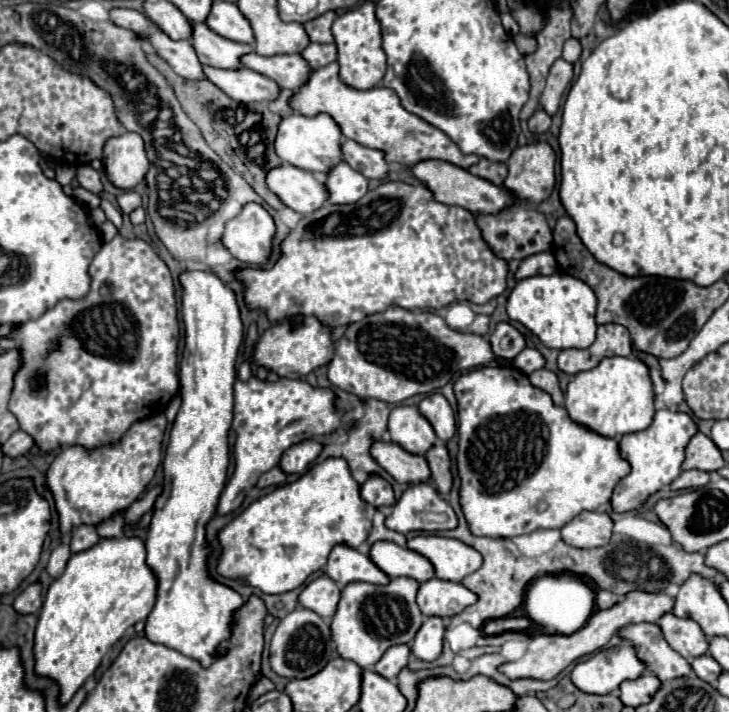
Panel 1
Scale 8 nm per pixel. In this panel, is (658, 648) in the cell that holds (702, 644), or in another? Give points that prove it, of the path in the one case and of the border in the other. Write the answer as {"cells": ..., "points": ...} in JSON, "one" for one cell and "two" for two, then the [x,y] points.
{"cells":"two","points":[[657,624],[660,626],[668,645],[682,655],[686,661],[691,662]]}

